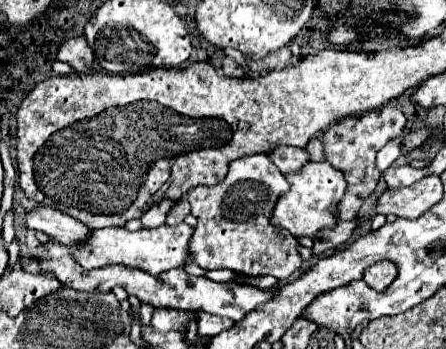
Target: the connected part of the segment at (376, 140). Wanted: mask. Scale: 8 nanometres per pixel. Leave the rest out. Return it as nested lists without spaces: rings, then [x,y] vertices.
[[[383,106],[379,110],[373,112],[365,112],[361,116],[349,116],[343,118],[335,124],[331,124],[325,134],[323,134],[323,144],[325,144],[325,154],[327,160],[339,168],[345,174],[347,180],[347,192],[343,196],[343,200],[339,202],[339,208],[335,212],[335,216],[339,220],[353,220],[357,218],[357,212],[363,204],[363,200],[375,192],[377,180],[379,180],[379,170],[375,168],[375,154],[395,136],[401,134],[401,130],[405,128],[405,116],[401,110],[393,108],[393,106]]]

